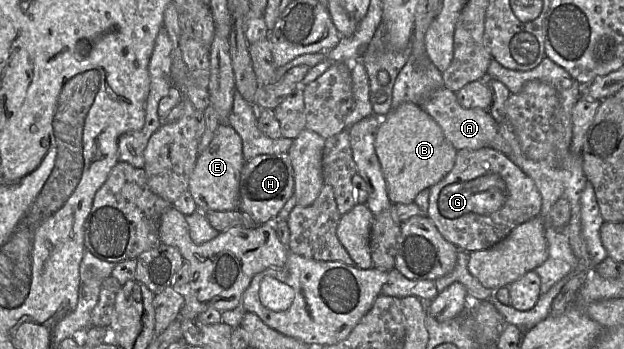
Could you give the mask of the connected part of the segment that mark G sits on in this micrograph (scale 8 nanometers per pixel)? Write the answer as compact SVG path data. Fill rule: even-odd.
M492 148L461 149L452 169L429 188L426 216L445 240L459 250L488 249L518 225L540 215L541 195L534 181L509 157Z

